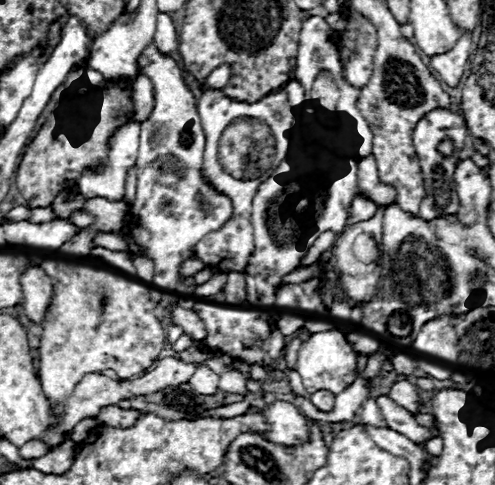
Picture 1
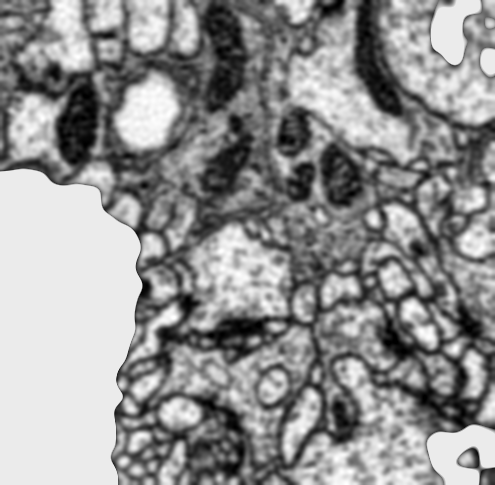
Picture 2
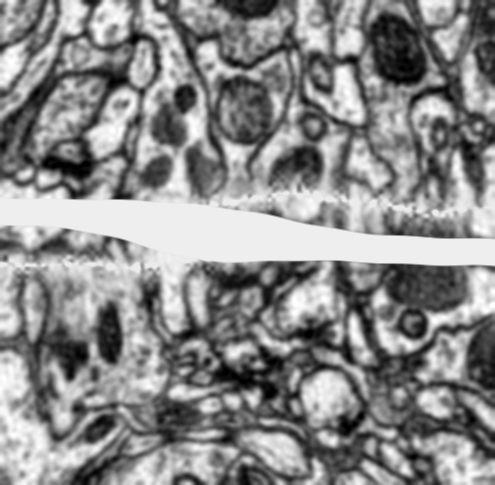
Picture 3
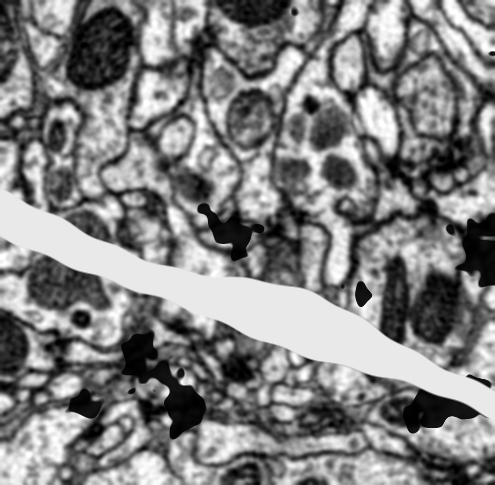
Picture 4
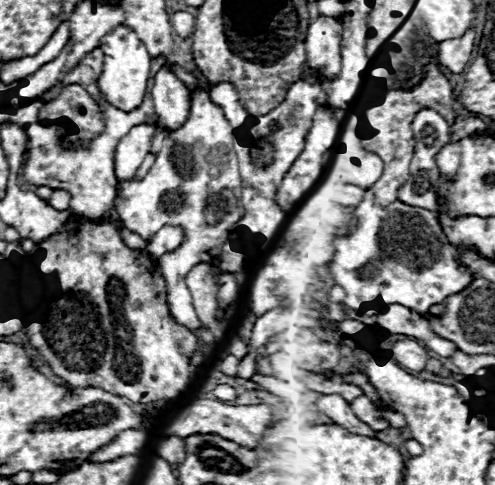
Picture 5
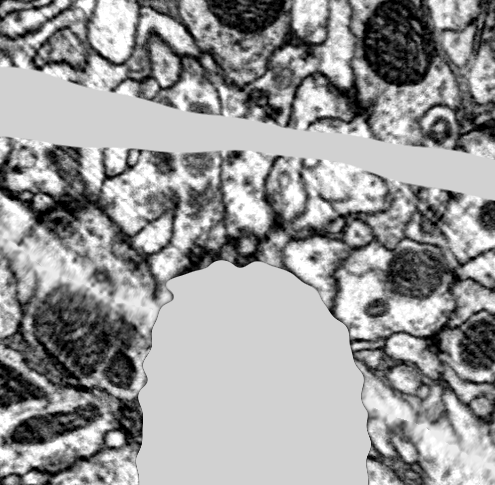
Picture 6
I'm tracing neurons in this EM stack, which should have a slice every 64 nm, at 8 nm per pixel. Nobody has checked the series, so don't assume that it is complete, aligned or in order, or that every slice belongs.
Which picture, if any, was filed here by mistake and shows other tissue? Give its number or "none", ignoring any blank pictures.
2

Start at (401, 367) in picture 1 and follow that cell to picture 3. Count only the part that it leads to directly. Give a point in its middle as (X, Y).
(400, 397)

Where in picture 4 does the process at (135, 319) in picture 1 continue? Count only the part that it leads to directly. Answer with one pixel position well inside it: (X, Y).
(405, 302)

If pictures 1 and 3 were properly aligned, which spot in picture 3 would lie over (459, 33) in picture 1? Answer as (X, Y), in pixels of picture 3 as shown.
(455, 1)

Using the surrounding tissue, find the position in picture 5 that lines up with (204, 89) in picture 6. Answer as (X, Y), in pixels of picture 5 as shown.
(219, 125)

